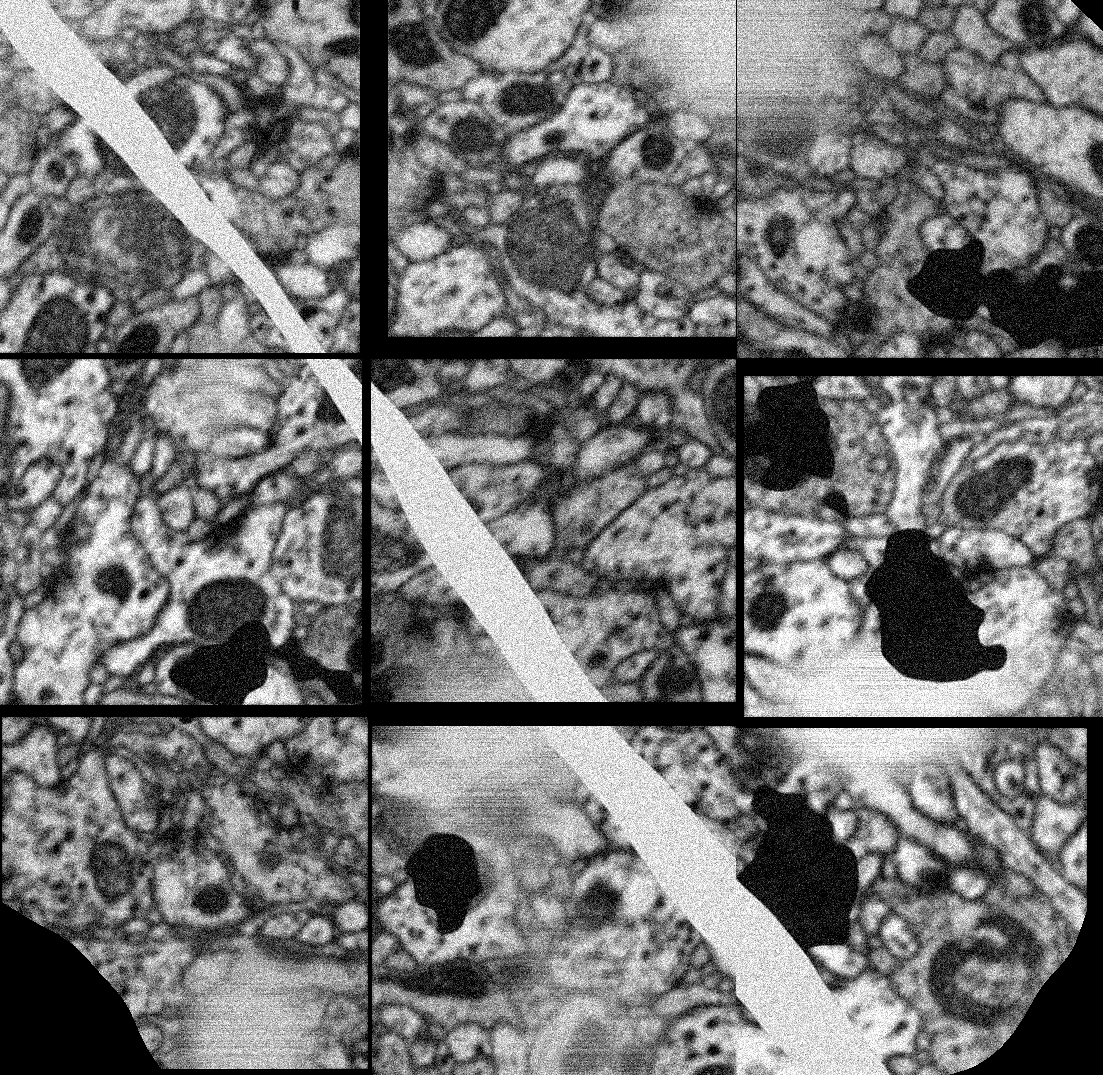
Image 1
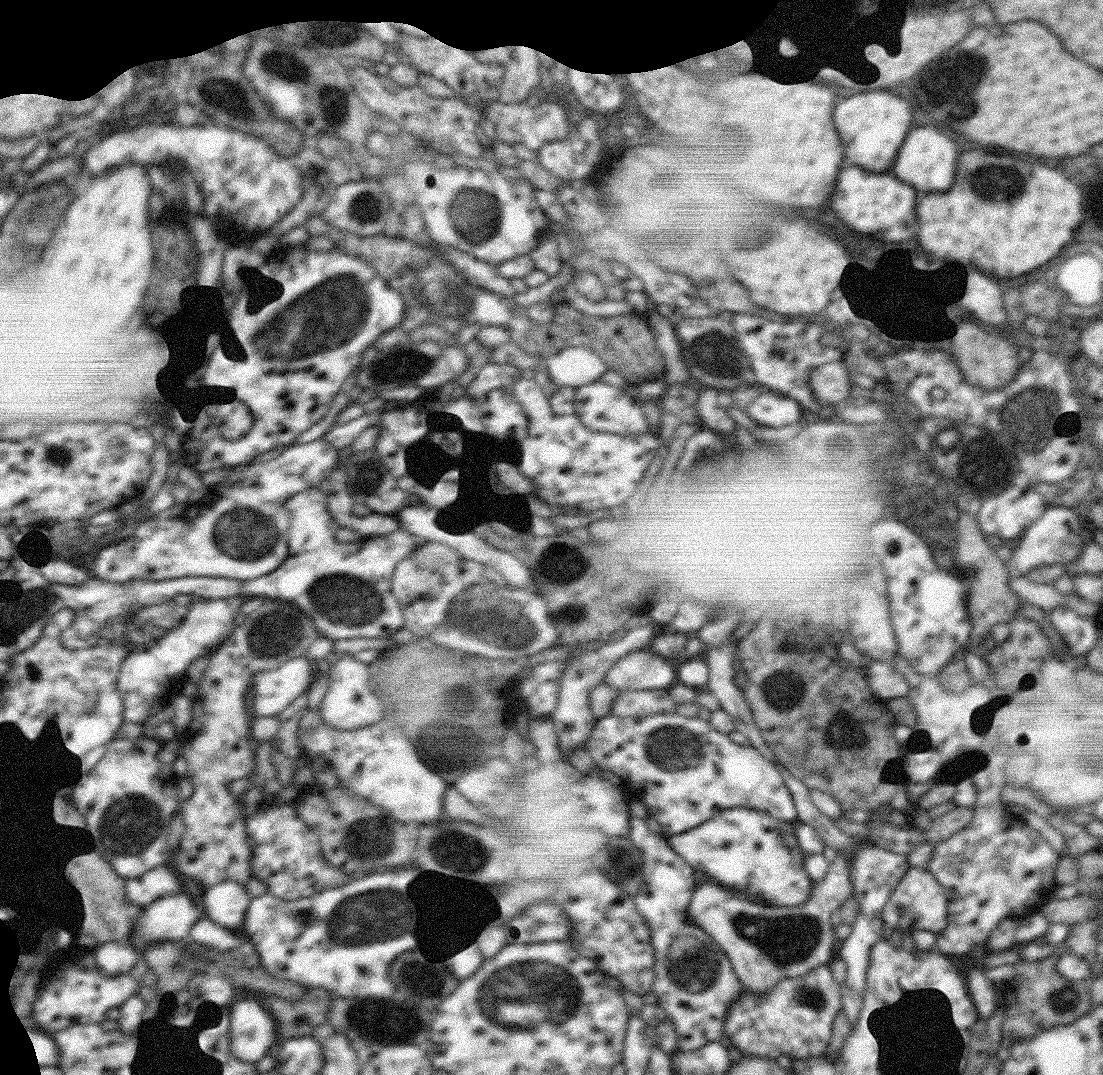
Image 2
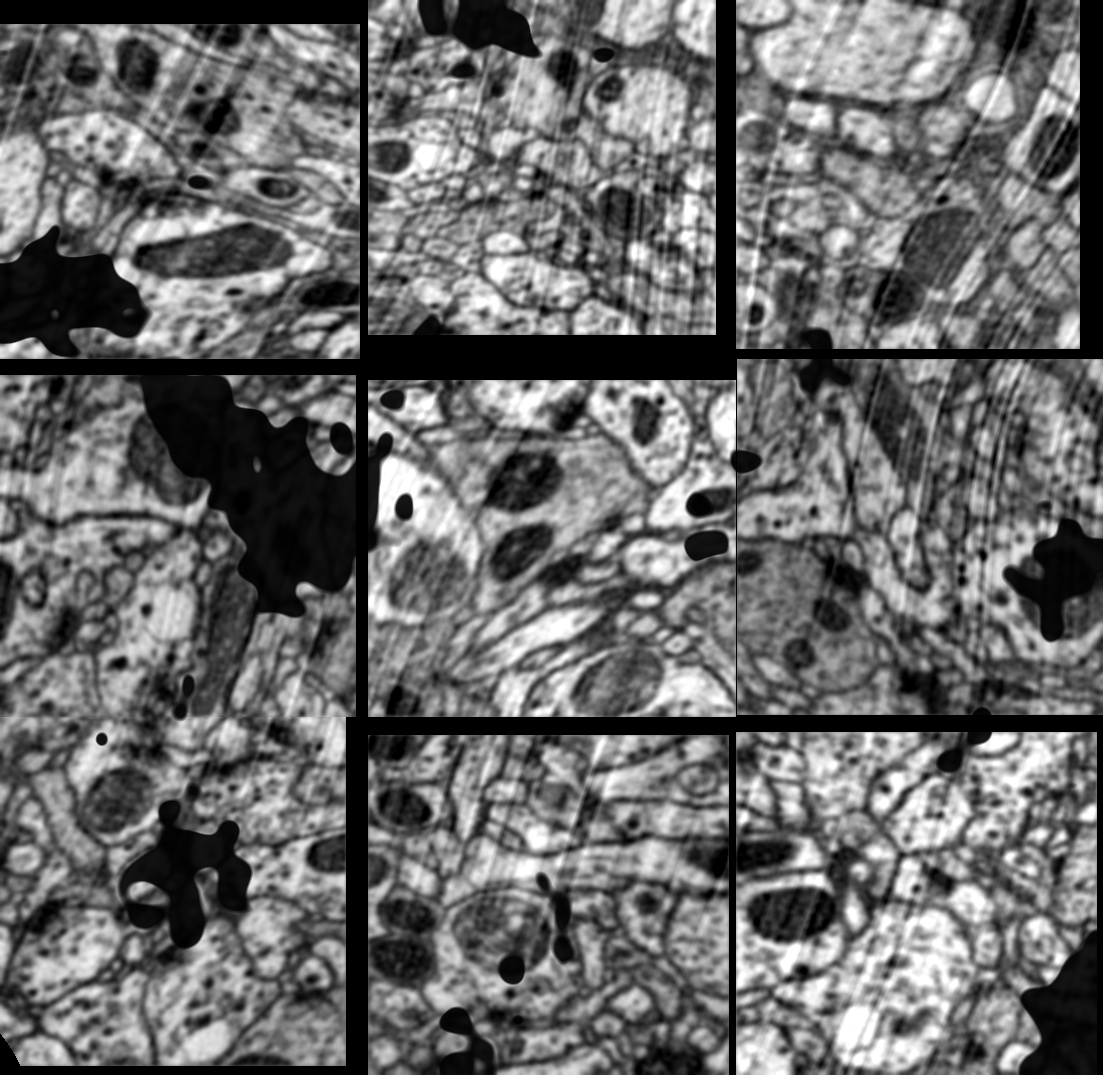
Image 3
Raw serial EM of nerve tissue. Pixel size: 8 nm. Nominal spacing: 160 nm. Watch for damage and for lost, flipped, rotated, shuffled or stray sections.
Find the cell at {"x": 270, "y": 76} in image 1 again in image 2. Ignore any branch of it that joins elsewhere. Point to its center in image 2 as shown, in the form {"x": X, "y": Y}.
{"x": 679, "y": 292}

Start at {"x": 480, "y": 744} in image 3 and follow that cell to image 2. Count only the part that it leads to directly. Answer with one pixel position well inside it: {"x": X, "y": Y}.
{"x": 573, "y": 719}

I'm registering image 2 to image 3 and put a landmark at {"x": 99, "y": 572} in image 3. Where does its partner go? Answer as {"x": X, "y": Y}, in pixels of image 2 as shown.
{"x": 144, "y": 603}

